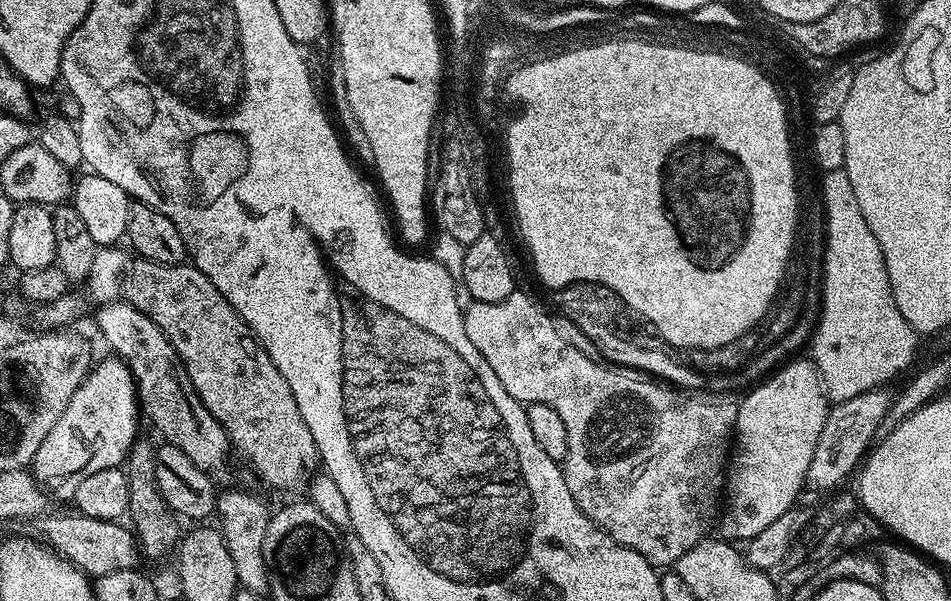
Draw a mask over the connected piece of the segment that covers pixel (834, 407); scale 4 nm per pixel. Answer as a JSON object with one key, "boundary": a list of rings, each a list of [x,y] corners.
{"boundary":[[[887,387],[874,388],[866,394],[858,394],[858,398],[850,398],[841,404],[832,404],[828,410],[826,426],[822,426],[822,434],[818,436],[818,446],[814,448],[814,458],[810,460],[807,487],[817,488],[820,492],[828,492],[836,488],[848,475],[861,467],[875,441],[875,430],[882,423],[882,418],[890,410],[893,393]]]}

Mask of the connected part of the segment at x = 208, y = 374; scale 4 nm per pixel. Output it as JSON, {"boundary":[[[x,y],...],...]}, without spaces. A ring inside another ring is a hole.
{"boundary":[[[139,258],[129,263],[124,274],[122,285],[123,303],[134,306],[154,326],[166,334],[166,338],[174,346],[194,390],[200,401],[210,410],[214,418],[226,430],[231,447],[240,451],[240,456],[248,460],[248,464],[272,488],[300,488],[309,483],[310,477],[317,471],[318,457],[314,434],[310,434],[310,426],[302,422],[302,414],[298,414],[298,402],[294,402],[294,394],[290,394],[290,386],[282,374],[278,374],[278,366],[270,362],[270,354],[256,341],[256,336],[246,326],[246,322],[222,298],[220,291],[191,263],[159,264]]]}

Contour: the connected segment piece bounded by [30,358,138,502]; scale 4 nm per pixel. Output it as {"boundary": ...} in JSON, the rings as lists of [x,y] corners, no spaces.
{"boundary":[[[97,359],[91,365],[88,375],[84,377],[78,390],[74,390],[70,402],[66,402],[66,410],[62,410],[58,422],[54,422],[50,434],[46,434],[42,446],[38,446],[38,454],[34,454],[30,471],[49,497],[56,499],[57,496],[60,500],[71,501],[74,490],[78,490],[78,486],[86,477],[95,474],[97,470],[121,467],[127,461],[128,453],[131,452],[133,444],[137,443],[138,397],[136,382],[132,379],[132,372],[124,365],[123,360],[111,359]]]}

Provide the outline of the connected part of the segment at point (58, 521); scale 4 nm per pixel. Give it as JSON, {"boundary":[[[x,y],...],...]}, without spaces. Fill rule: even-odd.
{"boundary":[[[79,514],[72,516],[45,515],[35,521],[43,543],[70,561],[79,572],[89,578],[105,576],[114,570],[130,570],[142,560],[142,549],[131,529],[120,522],[99,520]],[[124,527],[124,528],[123,528]],[[44,535],[44,536],[43,536]]]}

